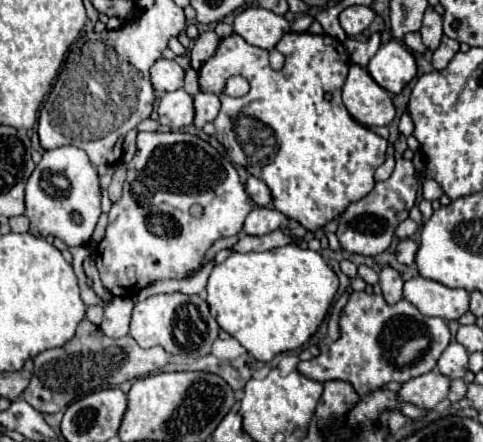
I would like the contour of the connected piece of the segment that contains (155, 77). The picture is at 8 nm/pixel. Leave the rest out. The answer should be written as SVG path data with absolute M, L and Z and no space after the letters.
M157 59L151 67L151 85L161 95L183 87L185 71L175 59Z

